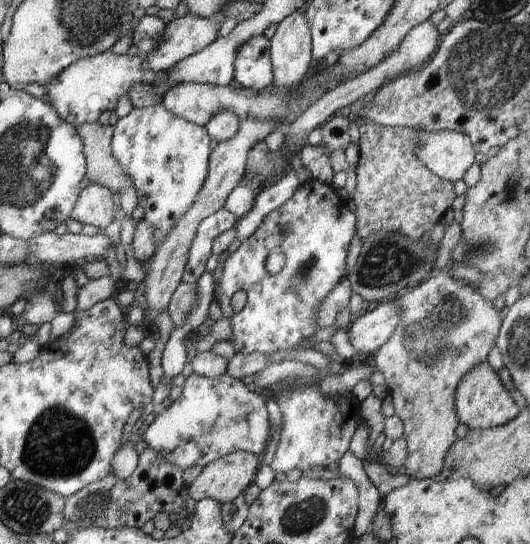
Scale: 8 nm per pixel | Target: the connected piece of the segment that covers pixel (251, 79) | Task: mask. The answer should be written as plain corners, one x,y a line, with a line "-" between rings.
263,36
253,37
240,46
235,61
234,85
244,90
264,92
273,84
271,42

